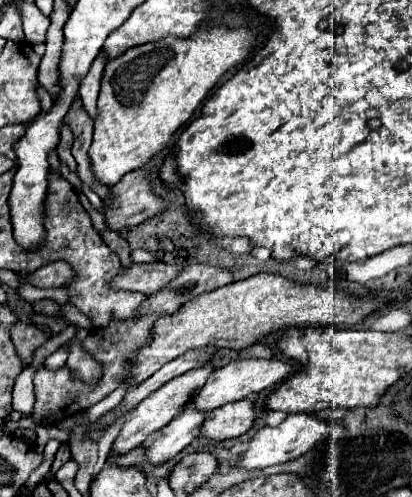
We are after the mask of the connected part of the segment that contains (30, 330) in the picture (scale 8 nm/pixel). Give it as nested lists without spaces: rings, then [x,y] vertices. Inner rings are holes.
[[[18,322],[14,328],[12,328],[12,338],[14,338],[14,344],[16,344],[16,350],[20,354],[20,358],[26,362],[24,366],[28,366],[32,362],[32,352],[36,346],[40,346],[48,334],[42,334],[38,332],[34,326],[30,324],[24,324],[24,322]]]

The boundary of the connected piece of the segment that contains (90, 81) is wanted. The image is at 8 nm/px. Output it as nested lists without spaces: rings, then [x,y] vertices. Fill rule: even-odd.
[[[99,53],[93,61],[88,74],[80,83],[79,95],[83,103],[82,105],[93,121],[98,115],[97,98],[106,59],[107,56],[105,54]]]

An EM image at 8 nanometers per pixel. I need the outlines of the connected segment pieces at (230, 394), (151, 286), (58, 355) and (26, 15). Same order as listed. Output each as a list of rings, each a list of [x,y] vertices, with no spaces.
[[[248,358],[248,360],[234,360],[230,362],[228,366],[224,368],[218,368],[204,384],[204,388],[194,396],[192,400],[192,406],[196,406],[198,410],[214,410],[214,408],[220,408],[228,402],[234,402],[234,400],[242,400],[250,394],[258,394],[274,384],[280,384],[282,380],[286,380],[288,376],[292,376],[296,372],[296,366],[294,364],[288,364],[288,362],[282,362],[282,360],[266,360],[266,358]]]
[[[164,262],[132,264],[116,278],[112,286],[150,296],[150,294],[156,294],[160,288],[164,288],[166,282],[172,282],[172,278],[176,278],[180,272],[182,272],[182,266],[164,264]]]
[[[58,348],[54,354],[50,354],[48,358],[46,358],[46,362],[44,362],[44,366],[48,368],[48,370],[58,370],[58,368],[62,368],[66,364],[66,352],[62,350],[62,348]]]
[[[20,2],[20,12],[22,12],[22,24],[24,24],[26,40],[32,46],[44,44],[50,20],[36,8],[36,4],[30,4],[30,2]]]

